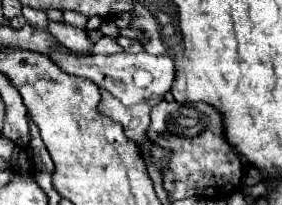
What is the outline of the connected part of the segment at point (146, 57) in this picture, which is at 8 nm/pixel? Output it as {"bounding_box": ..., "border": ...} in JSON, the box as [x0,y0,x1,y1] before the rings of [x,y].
{"bounding_box":[51,51,175,105],"border":[[[145,51],[133,55],[133,53],[115,53],[115,55],[87,55],[87,57],[71,57],[65,53],[51,53],[51,59],[69,75],[85,77],[93,81],[97,87],[105,87],[115,99],[119,99],[123,105],[133,105],[133,103],[147,103],[147,105],[157,105],[163,95],[171,89],[175,71],[173,71],[173,61],[165,55],[153,57]]]}

